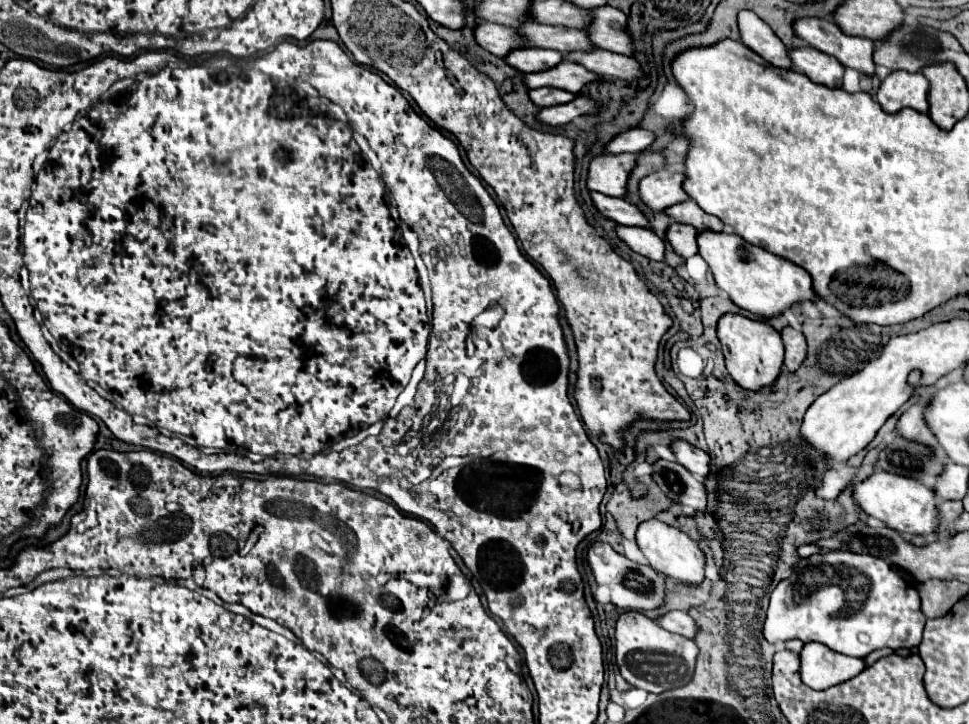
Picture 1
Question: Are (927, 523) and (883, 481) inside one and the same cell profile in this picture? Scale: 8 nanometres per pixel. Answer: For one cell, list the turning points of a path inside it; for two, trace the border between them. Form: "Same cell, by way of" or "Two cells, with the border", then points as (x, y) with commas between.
Same cell, by way of (904, 500)

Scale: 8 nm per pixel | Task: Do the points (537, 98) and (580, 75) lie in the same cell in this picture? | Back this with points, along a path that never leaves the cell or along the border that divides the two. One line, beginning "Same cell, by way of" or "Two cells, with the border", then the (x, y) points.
Two cells, with the border (529, 90), (550, 86), (557, 87), (558, 89), (565, 89), (570, 93), (575, 93), (578, 95)

